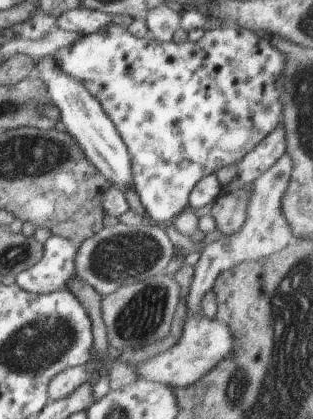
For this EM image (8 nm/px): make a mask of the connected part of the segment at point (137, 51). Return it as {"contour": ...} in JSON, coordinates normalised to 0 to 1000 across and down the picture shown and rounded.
{"contour":[[[358,55],[323,67],[313,76],[272,84],[259,95],[227,110],[185,119],[179,150],[214,179],[246,186],[304,229],[326,251],[329,265],[348,277],[371,310],[380,315],[393,341],[409,356],[422,406],[428,413],[428,449],[450,475],[450,487],[466,499],[470,525],[524,542],[585,501],[601,496],[601,475],[613,451],[677,413],[703,406],[712,396],[757,394],[808,353],[818,353],[863,317],[872,317],[907,289],[901,248],[898,181],[914,160],[914,136],[863,105],[866,95],[837,79],[796,74],[786,64],[738,62],[738,67],[681,67],[655,74],[655,86],[636,100],[559,100],[508,103],[479,86],[470,91],[435,91],[422,86],[406,67]]]}

